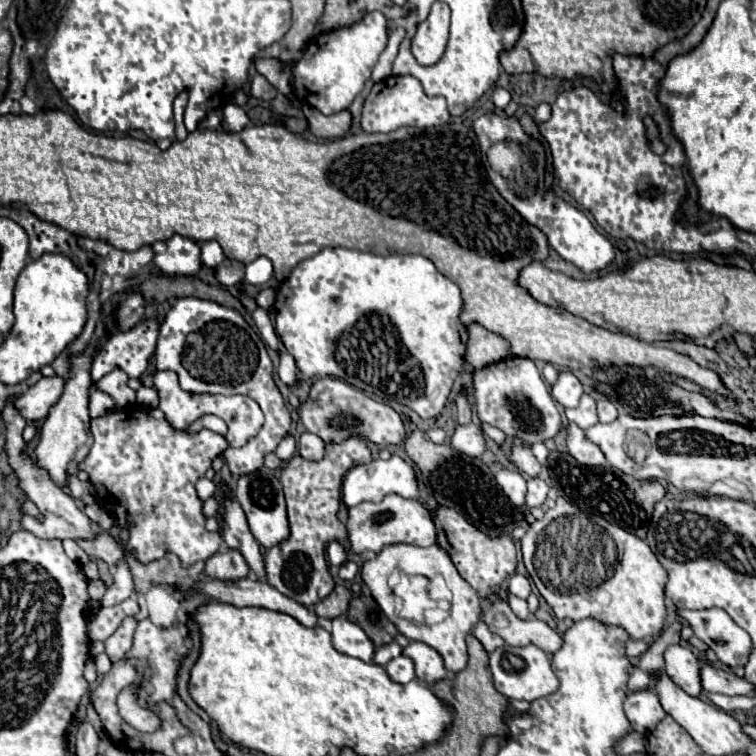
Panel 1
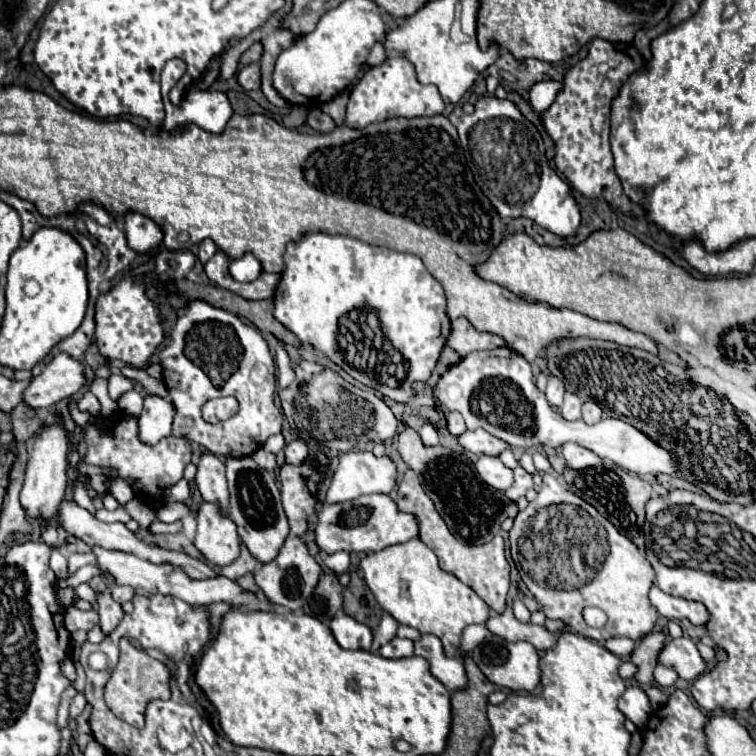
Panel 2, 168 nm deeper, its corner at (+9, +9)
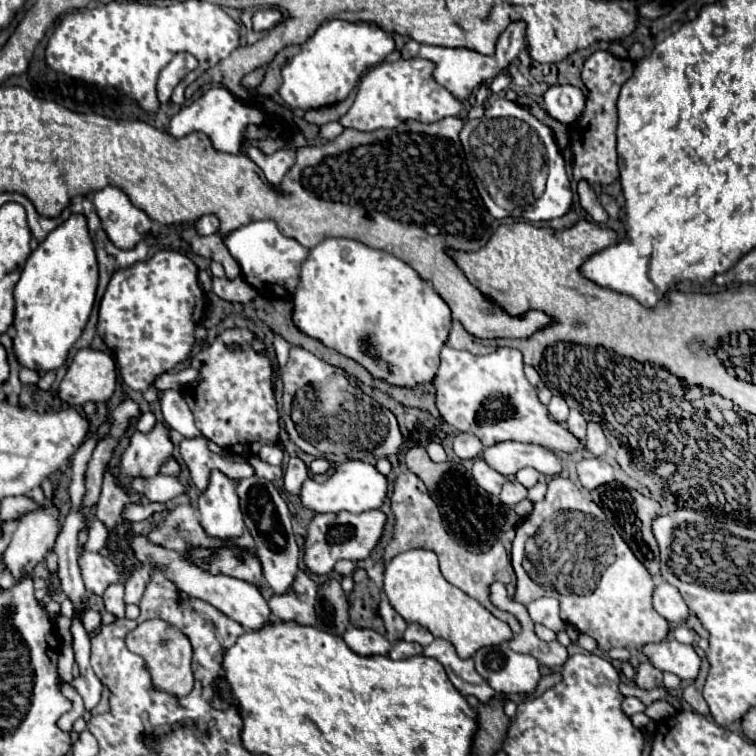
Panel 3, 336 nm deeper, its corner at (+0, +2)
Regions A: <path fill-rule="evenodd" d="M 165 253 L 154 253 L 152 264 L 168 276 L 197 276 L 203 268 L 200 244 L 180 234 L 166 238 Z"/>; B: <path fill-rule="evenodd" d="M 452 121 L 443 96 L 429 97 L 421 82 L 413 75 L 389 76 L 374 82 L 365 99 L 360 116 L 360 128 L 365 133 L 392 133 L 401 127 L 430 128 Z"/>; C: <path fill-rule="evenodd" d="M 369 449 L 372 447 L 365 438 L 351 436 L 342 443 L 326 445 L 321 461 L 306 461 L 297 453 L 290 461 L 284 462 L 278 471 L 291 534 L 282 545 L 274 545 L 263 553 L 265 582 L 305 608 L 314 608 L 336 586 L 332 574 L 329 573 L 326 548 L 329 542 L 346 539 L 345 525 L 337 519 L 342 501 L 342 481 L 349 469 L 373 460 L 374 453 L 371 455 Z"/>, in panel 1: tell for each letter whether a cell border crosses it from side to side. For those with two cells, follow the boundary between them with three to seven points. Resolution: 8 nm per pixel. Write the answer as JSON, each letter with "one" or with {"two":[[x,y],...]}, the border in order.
{"A":"one","B":"one","C":"one"}

